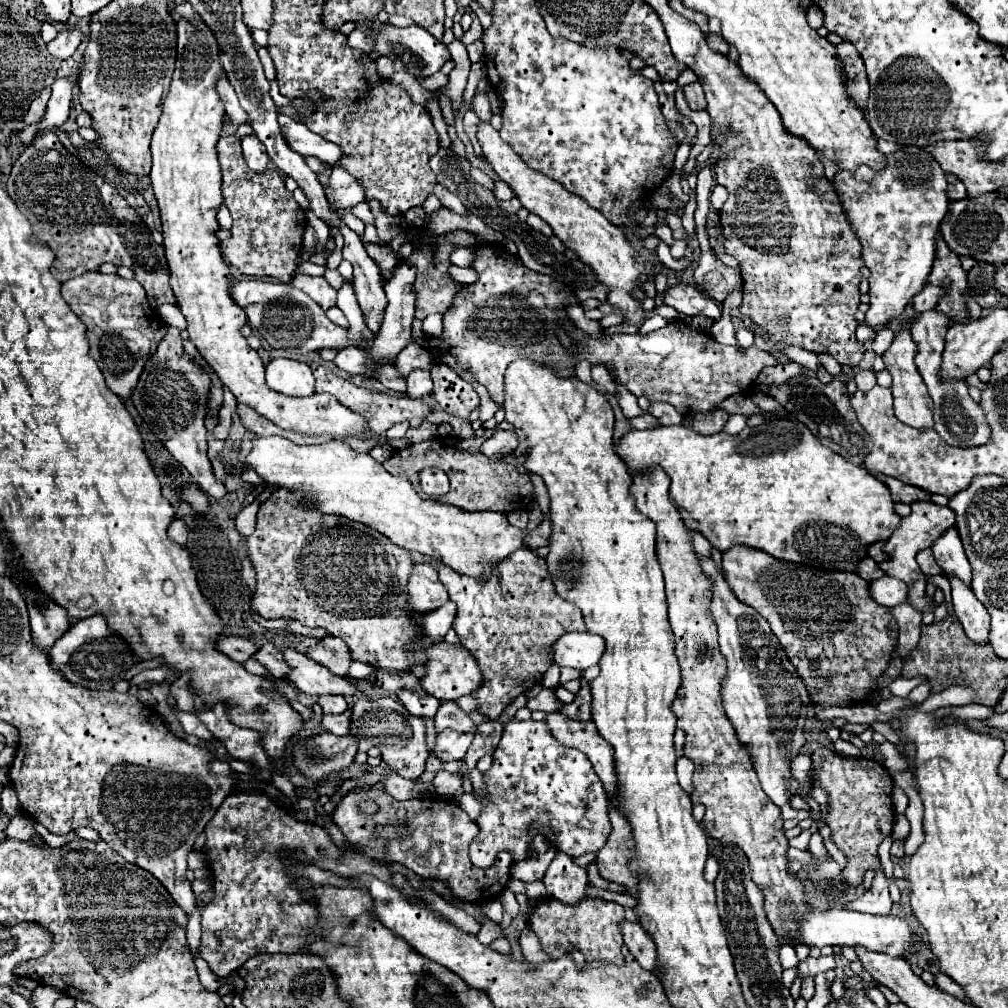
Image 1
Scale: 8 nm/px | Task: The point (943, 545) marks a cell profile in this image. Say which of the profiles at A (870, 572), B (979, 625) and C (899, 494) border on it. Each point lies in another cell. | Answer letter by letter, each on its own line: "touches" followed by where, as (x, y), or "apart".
A: apart
B: touches (959, 579)
C: apart

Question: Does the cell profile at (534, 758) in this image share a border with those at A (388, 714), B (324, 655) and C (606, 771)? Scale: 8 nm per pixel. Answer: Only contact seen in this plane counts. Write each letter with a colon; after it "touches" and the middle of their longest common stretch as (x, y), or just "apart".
A: apart
B: apart
C: touches (582, 753)

